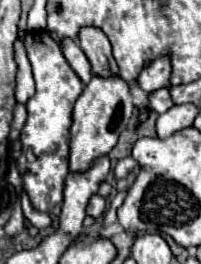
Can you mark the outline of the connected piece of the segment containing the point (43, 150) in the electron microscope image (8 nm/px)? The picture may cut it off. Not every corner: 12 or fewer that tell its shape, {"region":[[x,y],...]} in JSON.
{"region":[[45,32],[17,160],[37,212],[63,202],[71,106],[83,82]]}

